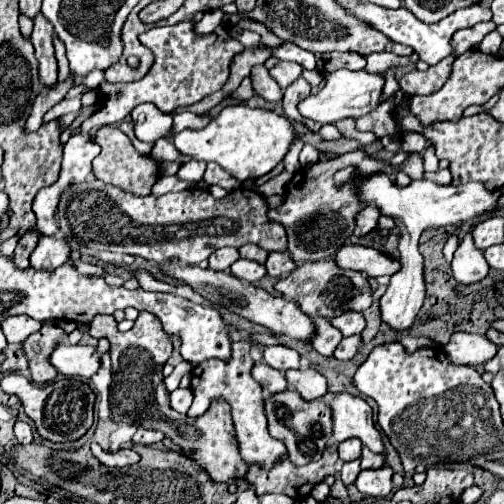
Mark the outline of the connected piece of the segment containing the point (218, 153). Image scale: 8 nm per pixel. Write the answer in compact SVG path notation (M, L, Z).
M246 104L226 106L220 110L218 116L210 120L200 130L182 130L174 136L174 146L180 154L190 156L192 160L216 162L226 172L230 172L236 180L244 182L248 178L260 178L268 174L274 166L282 162L288 154L290 146L298 140L298 132L292 122L284 116L278 116L266 108L250 108Z

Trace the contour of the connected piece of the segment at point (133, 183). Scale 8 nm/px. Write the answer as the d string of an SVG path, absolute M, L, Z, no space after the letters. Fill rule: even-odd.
M106 126L106 128L102 128L100 160L94 160L94 176L98 180L102 180L104 184L120 186L124 192L130 192L136 196L148 196L152 184L158 178L158 164L148 156L140 156L124 132L120 132L114 126Z

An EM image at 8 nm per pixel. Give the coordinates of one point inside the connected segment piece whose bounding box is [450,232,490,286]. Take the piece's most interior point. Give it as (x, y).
(468, 266)

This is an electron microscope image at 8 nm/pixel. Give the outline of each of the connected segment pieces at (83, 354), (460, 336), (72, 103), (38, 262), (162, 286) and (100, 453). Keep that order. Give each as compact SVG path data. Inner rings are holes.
M60 344L52 356L50 356L52 366L68 378L81 378L88 380L94 376L100 368L100 354L92 346L82 346L82 344Z
M454 332L450 336L450 342L444 346L444 354L456 366L484 364L490 358L494 358L496 352L498 352L498 348L486 336L468 334L468 332Z
M82 92L80 94L80 96L77 96L76 98L71 98L71 99L64 99L62 101L60 101L58 104L54 105L45 115L44 115L44 118L43 118L43 124L46 124L48 123L48 120L52 120L52 118L59 118L61 116L64 116L68 113L71 113L71 112L76 112L78 110L80 110L80 108L82 107L82 103L81 103L81 97L82 97L82 94L84 92Z
M40 236L36 250L30 256L30 266L36 270L54 270L66 264L70 258L70 246L62 236Z
M145 270L136 271L134 276L137 278L139 285L142 286L144 290L152 290L152 292L164 293L176 292L176 286L172 286L172 284L168 284L168 282L162 282L156 278L153 278Z
M90 444L90 450L92 454L104 464L104 466L110 466L110 468L124 468L124 466L130 466L134 464L136 460L140 460L140 456L134 452L134 450L116 450L116 452L106 452L102 450L98 444Z

